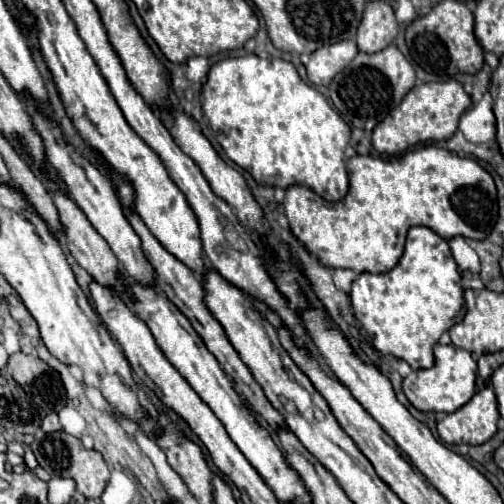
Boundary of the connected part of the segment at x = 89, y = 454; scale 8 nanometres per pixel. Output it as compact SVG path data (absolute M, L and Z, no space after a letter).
M53 432L47 434L41 440L35 440L31 444L31 450L39 462L41 468L45 468L51 476L61 478L73 478L77 482L77 492L81 492L85 498L99 498L109 482L109 468L103 456L97 450L87 450L79 438L69 436L67 432Z

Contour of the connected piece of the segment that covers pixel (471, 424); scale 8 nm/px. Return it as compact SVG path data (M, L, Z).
M493 388L479 390L465 406L447 414L437 432L447 444L483 444L497 432L497 400Z

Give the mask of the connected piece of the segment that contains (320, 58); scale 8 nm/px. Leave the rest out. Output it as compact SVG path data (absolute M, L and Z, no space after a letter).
M341 40L337 44L329 44L311 54L307 68L307 76L315 86L329 86L333 76L341 72L355 56L357 44L353 40Z

